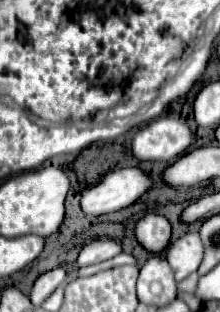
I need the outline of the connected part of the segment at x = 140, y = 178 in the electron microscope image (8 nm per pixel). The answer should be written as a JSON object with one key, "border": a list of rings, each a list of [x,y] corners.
{"border":[[[117,169],[107,173],[101,183],[83,193],[81,209],[89,217],[115,213],[139,201],[139,197],[143,197],[149,187],[153,187],[153,177],[149,177],[143,169]]]}

